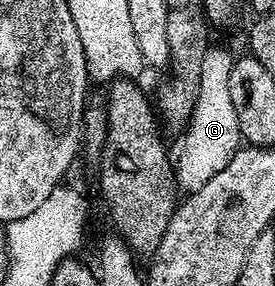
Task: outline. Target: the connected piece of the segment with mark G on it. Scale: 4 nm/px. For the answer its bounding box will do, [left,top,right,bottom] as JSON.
[173,45,242,193]

